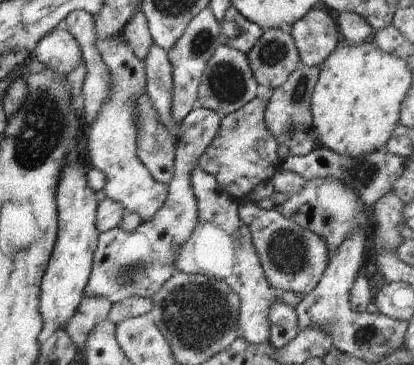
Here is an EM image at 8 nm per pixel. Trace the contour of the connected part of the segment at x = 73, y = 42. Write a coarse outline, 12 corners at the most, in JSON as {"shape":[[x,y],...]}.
{"shape":[[63,26],[44,35],[34,52],[64,76],[84,61]]}

